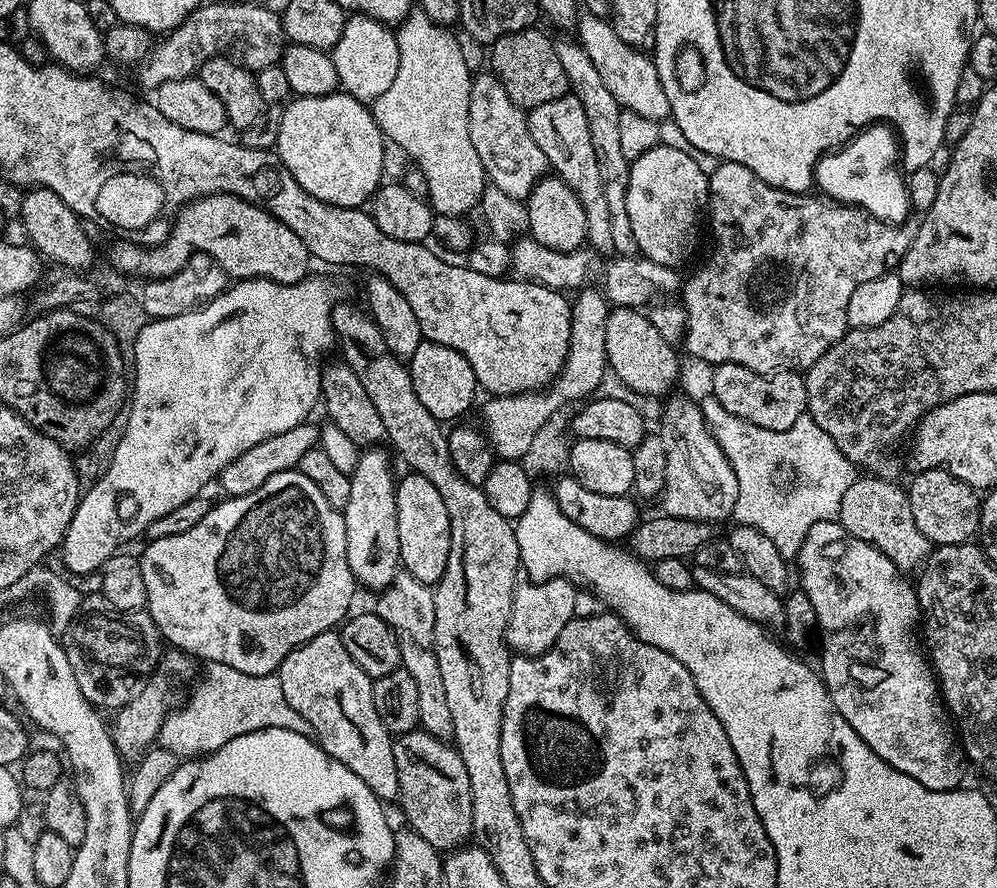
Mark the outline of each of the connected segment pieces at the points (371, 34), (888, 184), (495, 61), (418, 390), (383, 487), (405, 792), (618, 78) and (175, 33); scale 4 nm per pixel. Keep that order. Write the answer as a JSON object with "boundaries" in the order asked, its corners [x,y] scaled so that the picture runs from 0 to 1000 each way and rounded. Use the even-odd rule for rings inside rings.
{"boundaries":[[[[354,15],[346,21],[343,41],[331,62],[344,102],[368,117],[385,105],[384,98],[377,97],[379,90],[395,91],[399,83],[399,50],[394,33],[365,15]]],[[[903,135],[879,136],[862,146],[842,167],[826,172],[815,194],[817,211],[838,229],[864,233],[872,243],[889,252],[906,253],[914,242],[910,208],[895,191],[903,178],[902,154],[897,143]]],[[[541,30],[525,32],[519,36],[508,38],[494,45],[492,80],[496,81],[504,97],[508,97],[508,106],[521,120],[533,124],[544,119],[544,115],[556,115],[560,110],[571,107],[570,88],[564,70],[560,70],[555,42],[541,36]]],[[[425,382],[407,409],[415,430],[415,444],[419,444],[423,457],[427,457],[427,462],[431,462],[437,473],[448,475],[468,466],[469,458],[477,450],[479,434],[475,417],[471,417],[471,408],[467,408],[459,394],[451,394],[451,390]]],[[[377,502],[370,503],[368,507],[362,508],[359,516],[359,523],[355,525],[355,529],[351,533],[353,542],[351,543],[351,565],[347,565],[347,570],[343,574],[345,591],[347,592],[347,628],[351,633],[351,642],[353,649],[357,652],[358,659],[362,663],[374,662],[374,668],[380,669],[386,662],[391,660],[391,655],[397,650],[397,645],[402,643],[403,636],[401,633],[401,616],[399,615],[399,579],[397,578],[397,546],[398,542],[393,541],[393,523],[389,519],[389,514],[385,509],[380,509],[382,506]]],[[[418,822],[396,830],[393,843],[399,863],[399,907],[405,913],[406,921],[413,927],[410,928],[412,936],[427,944],[427,948],[431,948],[431,953],[435,953],[442,962],[466,954],[473,946],[475,908],[471,903],[471,876],[467,873],[467,863],[463,863],[463,854],[456,841],[448,834],[435,831],[430,824]]],[[[587,12],[576,28],[577,39],[583,53],[592,68],[596,70],[597,78],[605,89],[605,95],[612,101],[622,117],[623,123],[644,128],[659,137],[671,134],[672,115],[668,110],[668,101],[664,101],[664,92],[660,88],[657,66],[647,61],[643,55],[628,52],[620,38],[616,38],[613,26],[607,19],[598,18]]],[[[202,3],[196,14],[163,42],[152,60],[139,73],[140,90],[149,101],[168,90],[188,90],[200,82],[201,75],[214,63],[232,60],[250,81],[256,83],[280,72],[287,53],[285,24],[282,15],[272,14],[261,5]]]]}

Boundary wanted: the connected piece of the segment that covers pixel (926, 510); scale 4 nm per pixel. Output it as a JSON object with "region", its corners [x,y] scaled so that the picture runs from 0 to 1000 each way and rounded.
{"region":[[[928,527],[918,535],[915,546],[909,550],[913,579],[917,579],[917,588],[929,601],[932,614],[972,611],[983,598],[984,555],[965,538],[957,538],[949,527]]]}

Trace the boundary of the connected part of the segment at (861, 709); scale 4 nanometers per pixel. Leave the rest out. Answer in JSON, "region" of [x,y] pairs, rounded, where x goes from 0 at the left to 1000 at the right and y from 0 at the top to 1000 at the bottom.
{"region":[[[825,586],[816,592],[812,592],[812,597],[804,610],[804,619],[800,627],[801,635],[801,661],[808,669],[808,673],[812,673],[812,679],[816,681],[816,691],[818,693],[820,725],[822,721],[820,757],[826,767],[826,773],[829,775],[832,786],[837,791],[837,795],[841,800],[841,804],[845,809],[849,809],[849,813],[853,813],[853,818],[861,827],[861,831],[865,831],[865,836],[869,836],[869,840],[873,840],[873,845],[877,845],[877,849],[881,849],[881,854],[885,854],[890,860],[897,863],[897,867],[905,867],[905,872],[913,872],[913,876],[917,876],[917,881],[925,881],[925,885],[929,885],[938,892],[952,892],[955,887],[964,886],[964,848],[961,846],[961,829],[953,814],[953,806],[943,783],[935,749],[924,722],[921,720],[921,699],[924,697],[925,686],[920,663],[916,659],[915,662],[911,659],[912,650],[899,640],[897,633],[893,633],[893,628],[889,628],[889,624],[882,622],[876,613],[870,613],[854,604],[839,586]]]}

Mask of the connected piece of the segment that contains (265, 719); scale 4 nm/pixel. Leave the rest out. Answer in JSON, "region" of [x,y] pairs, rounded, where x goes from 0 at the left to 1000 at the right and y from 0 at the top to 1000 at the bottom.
{"region":[[[214,748],[210,757],[196,767],[189,787],[180,797],[170,801],[158,830],[159,841],[171,845],[178,854],[201,854],[217,847],[227,836],[243,827],[262,824],[268,820],[295,822],[313,829],[311,813],[287,791],[280,760],[243,759],[226,748]]]}

